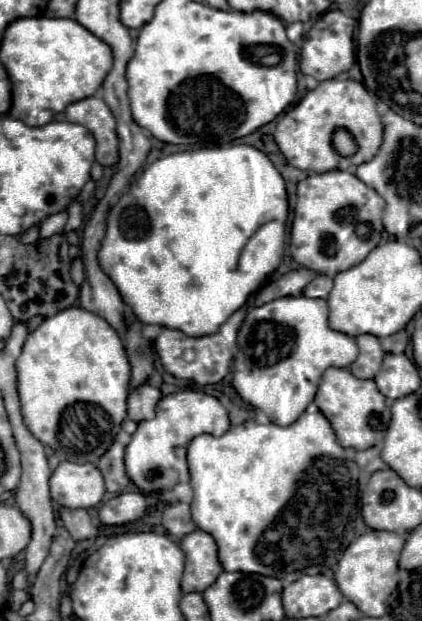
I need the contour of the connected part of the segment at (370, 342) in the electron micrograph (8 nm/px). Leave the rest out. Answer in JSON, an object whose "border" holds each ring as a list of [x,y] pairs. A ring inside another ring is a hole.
{"border":[[[361,334],[355,340],[357,340],[357,346],[359,346],[359,356],[349,366],[349,370],[357,378],[375,378],[375,374],[381,368],[381,360],[385,356],[385,352],[379,344],[379,338],[375,338],[373,334]]]}

